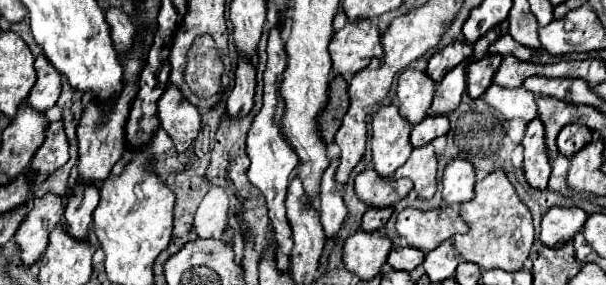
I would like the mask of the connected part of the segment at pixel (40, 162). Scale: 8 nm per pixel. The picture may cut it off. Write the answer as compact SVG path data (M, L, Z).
M59 119L47 125L45 141L33 157L29 171L39 171L39 183L35 183L35 189L45 181L47 173L63 167L67 159L69 159L69 143L67 143L63 119Z

